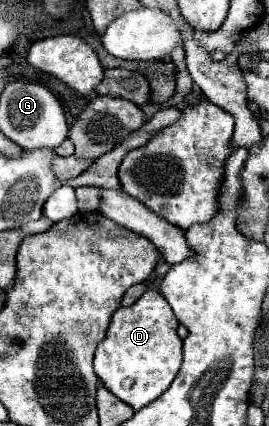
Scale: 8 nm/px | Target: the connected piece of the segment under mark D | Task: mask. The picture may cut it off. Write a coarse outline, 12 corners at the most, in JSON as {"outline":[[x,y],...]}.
{"outline":[[155,288],[113,312],[93,370],[133,410],[183,362]]}

